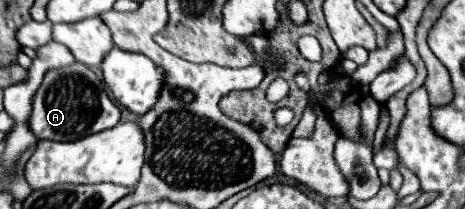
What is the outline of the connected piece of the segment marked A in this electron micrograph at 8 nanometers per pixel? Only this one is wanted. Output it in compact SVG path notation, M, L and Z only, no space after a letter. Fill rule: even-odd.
M84 64L50 70L34 96L30 128L40 140L78 140L102 130L110 130L120 122L120 108L108 98L102 80Z

